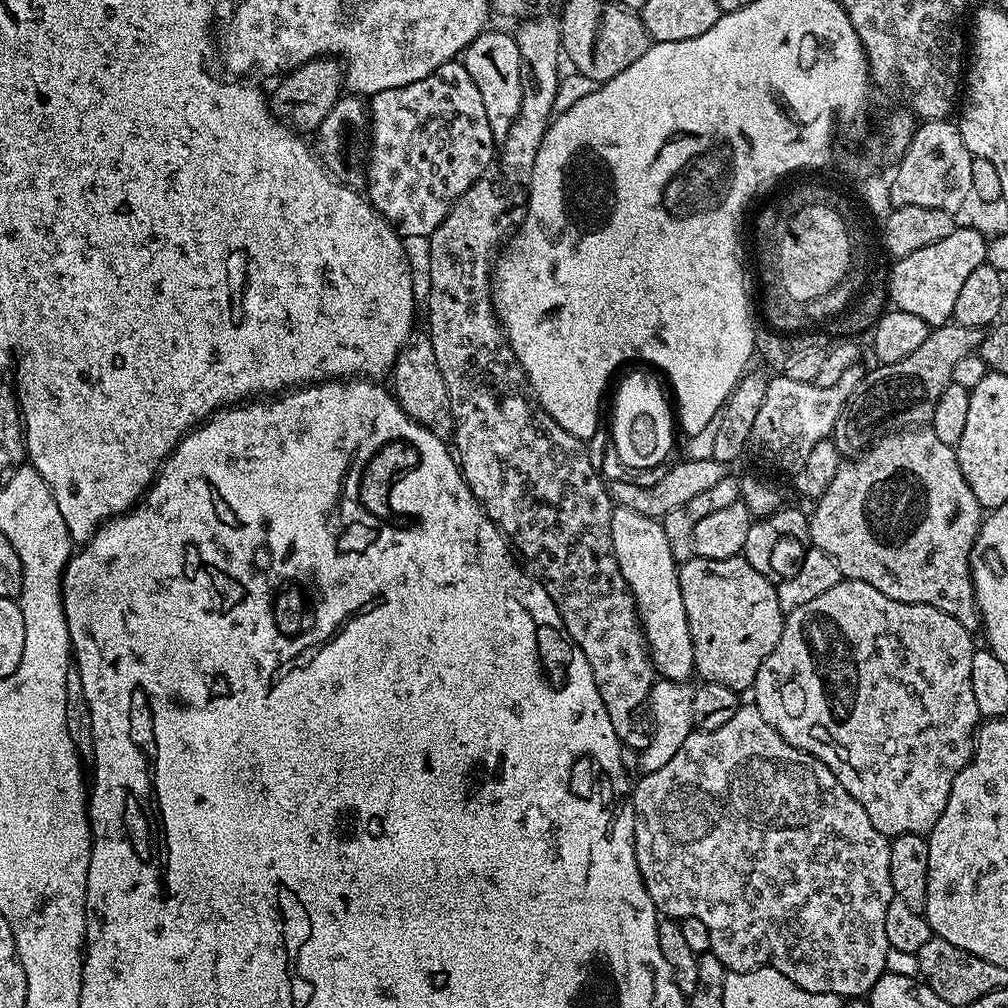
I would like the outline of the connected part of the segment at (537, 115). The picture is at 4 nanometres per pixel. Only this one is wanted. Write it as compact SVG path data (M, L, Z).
M534 18L529 22L521 23L517 27L520 29L515 29L514 32L516 41L518 42L518 50L520 51L520 66L524 69L524 79L522 81L522 106L520 107L520 115L512 120L510 130L502 138L498 146L500 172L504 175L504 180L508 184L512 184L517 180L518 183L524 184L524 186L531 185L532 167L534 166L534 158L538 158L538 146L542 146L542 138L546 134L554 113L557 111L556 99L560 96L560 60L562 64L560 21L556 18L552 18L552 20L544 19Z

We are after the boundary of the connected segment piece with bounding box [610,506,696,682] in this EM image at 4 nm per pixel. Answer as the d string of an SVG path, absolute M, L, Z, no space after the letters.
M616 506L612 510L610 530L612 549L622 570L622 578L636 599L636 613L640 616L640 626L644 629L644 640L648 644L653 668L663 679L691 681L696 671L694 642L686 622L686 606L682 606L680 570L670 554L660 520L638 514L638 510Z

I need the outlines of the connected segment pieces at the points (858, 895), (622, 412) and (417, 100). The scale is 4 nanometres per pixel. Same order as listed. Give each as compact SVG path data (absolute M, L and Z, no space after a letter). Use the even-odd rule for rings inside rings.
M742 706L738 710L738 714L734 714L734 718L730 718L730 722L726 722L726 726L718 726L718 730L710 730L709 732L692 731L686 738L686 742L682 742L678 754L674 754L674 758L670 758L670 762L666 762L666 766L662 766L662 770L654 770L641 775L639 778L641 780L637 784L635 781L634 787L631 789L636 861L638 862L638 870L642 874L642 882L654 902L657 913L668 918L689 916L690 918L700 919L705 924L706 930L710 930L711 952L724 963L729 972L749 972L755 968L773 968L782 974L786 974L786 978L790 978L790 982L794 982L799 988L807 992L834 994L841 998L864 998L871 993L874 982L878 982L878 978L883 976L886 971L887 952L889 950L888 939L886 938L886 906L891 902L894 895L892 883L890 882L890 850L888 849L890 840L889 837L883 836L878 830L874 830L874 822L870 822L870 818L866 818L866 810L862 810L862 806L858 806L858 802L854 802L854 798L850 798L850 794L846 794L842 782L838 782L838 778L834 778L832 771L821 760L814 758L808 752L790 746L790 742L786 742L780 737L754 706Z
M641 368L642 370L632 370L628 373L626 373L624 376L623 374L619 377L619 384L616 388L616 392L614 394L614 402L612 404L612 436L610 432L610 440L612 443L612 440L614 442L614 448L616 450L617 461L619 463L622 463L630 468L636 468L636 469L649 469L650 467L656 467L663 465L667 460L666 458L669 456L672 446L674 444L674 430L676 431L676 418L674 415L674 410L671 404L671 401L668 400L662 390L662 386L659 382L659 380L654 376L656 375L653 371Z
M449 62L438 66L436 72L418 82L382 90L371 97L366 199L401 237L427 238L444 221L448 211L455 206L456 199L487 173L484 171L491 160L493 163L497 144L497 137L490 130L482 94L478 86L474 86L474 78L470 78L463 63Z

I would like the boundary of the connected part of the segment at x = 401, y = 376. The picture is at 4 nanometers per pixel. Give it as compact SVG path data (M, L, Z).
M417 335L407 348L403 348L392 367L391 380L394 395L408 416L417 420L423 428L430 430L435 436L448 438L453 435L452 407L450 394L446 390L446 378L442 378L442 370L438 370L438 358L434 358L432 341L427 335Z

